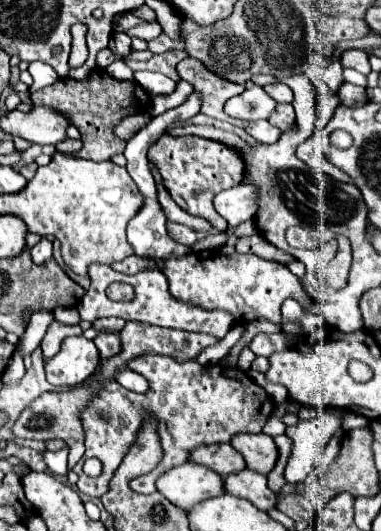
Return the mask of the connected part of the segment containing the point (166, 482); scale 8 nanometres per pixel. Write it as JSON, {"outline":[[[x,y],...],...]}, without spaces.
{"outline":[[[187,461],[181,467],[173,467],[157,481],[157,489],[185,513],[203,499],[219,497],[225,493],[223,479],[209,467]]]}

